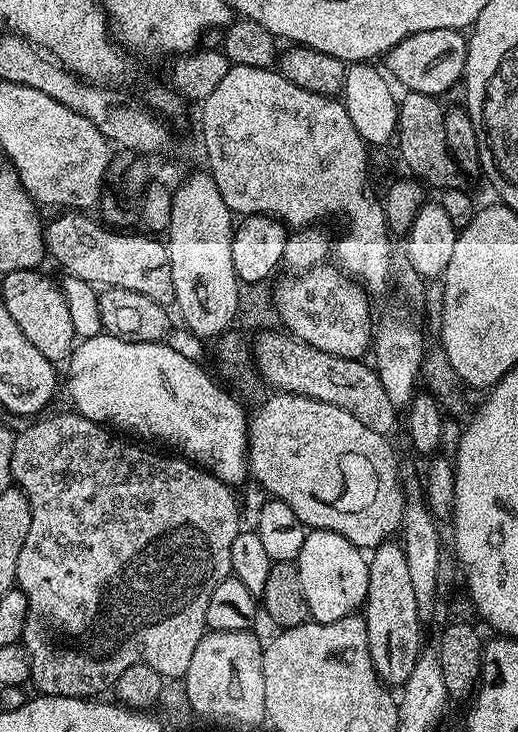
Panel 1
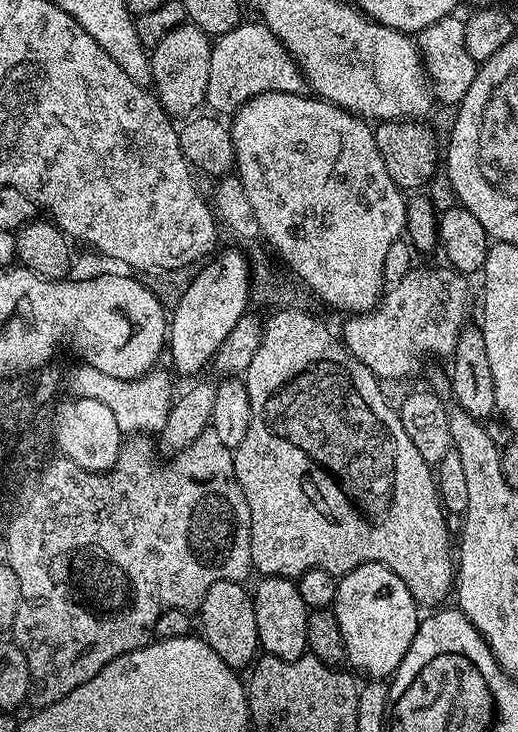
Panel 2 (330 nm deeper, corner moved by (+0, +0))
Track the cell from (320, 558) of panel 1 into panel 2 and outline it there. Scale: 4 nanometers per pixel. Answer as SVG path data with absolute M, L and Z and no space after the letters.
M378 562L360 564L337 579L334 611L338 626L342 626L347 663L372 680L384 680L395 673L402 658L406 658L422 619L421 609L410 590L406 590L406 582Z

